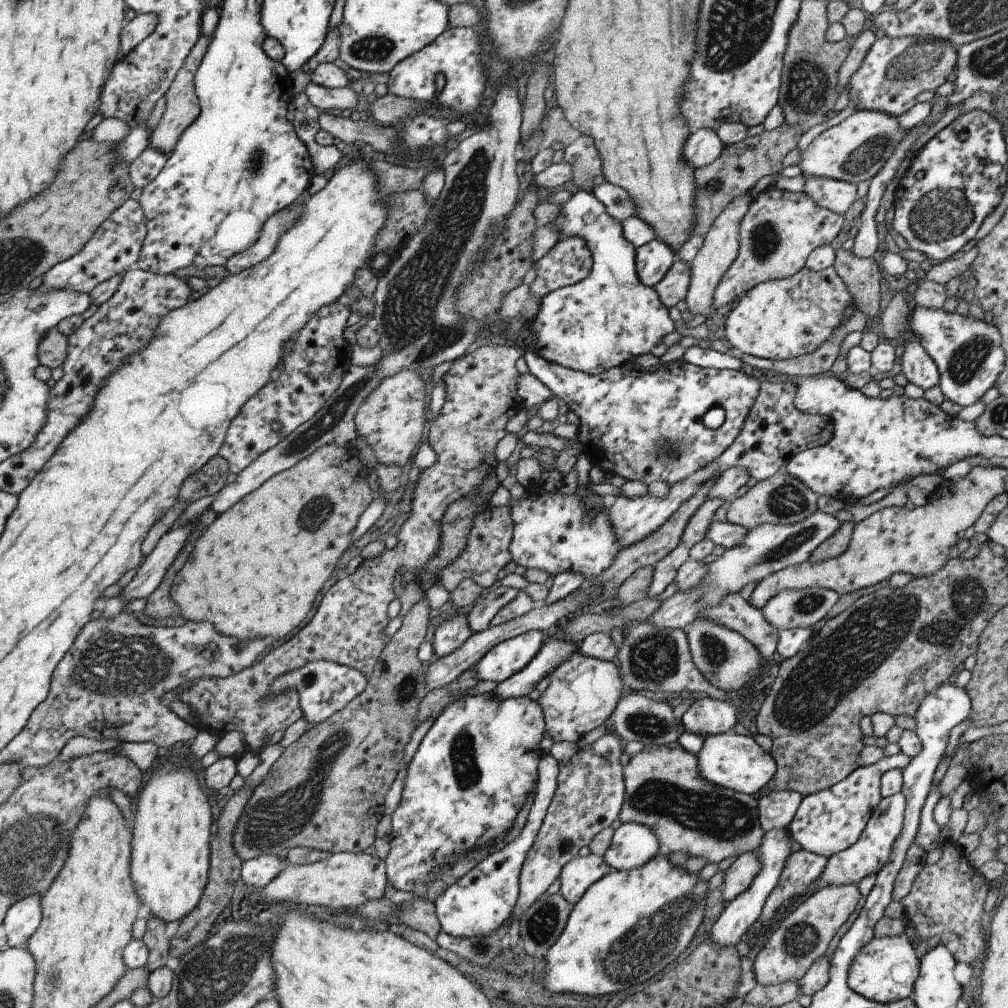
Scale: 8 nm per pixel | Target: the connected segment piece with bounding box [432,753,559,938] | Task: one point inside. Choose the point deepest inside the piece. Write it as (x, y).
(477, 904)

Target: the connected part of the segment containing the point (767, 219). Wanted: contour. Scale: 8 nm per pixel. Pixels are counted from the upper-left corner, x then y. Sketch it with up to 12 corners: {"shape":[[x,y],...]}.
{"shape":[[764,189],[739,223],[713,318],[786,279],[839,234],[842,215]]}

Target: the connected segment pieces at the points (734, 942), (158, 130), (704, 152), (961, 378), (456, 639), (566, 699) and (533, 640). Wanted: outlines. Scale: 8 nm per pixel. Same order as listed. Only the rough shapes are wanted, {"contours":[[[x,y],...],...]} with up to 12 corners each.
{"contours":[[[784,830],[764,832],[760,871],[723,909],[708,940],[739,946],[791,852]],[[209,38],[197,42],[164,94],[149,145],[168,155],[200,106],[193,77]],[[699,129],[685,141],[683,160],[702,169],[723,147],[715,131]],[[912,305],[906,332],[962,407],[995,384],[996,326]],[[461,612],[435,629],[438,658],[456,651],[473,633]],[[579,652],[540,690],[543,733],[585,743],[623,696],[617,664]],[[537,629],[491,647],[475,664],[480,680],[519,672],[543,644]]]}

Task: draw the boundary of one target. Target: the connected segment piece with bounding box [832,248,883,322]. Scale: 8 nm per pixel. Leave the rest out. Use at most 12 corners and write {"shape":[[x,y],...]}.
{"shape":[[839,248],[832,267],[866,322],[878,319],[879,284],[873,259]]}

